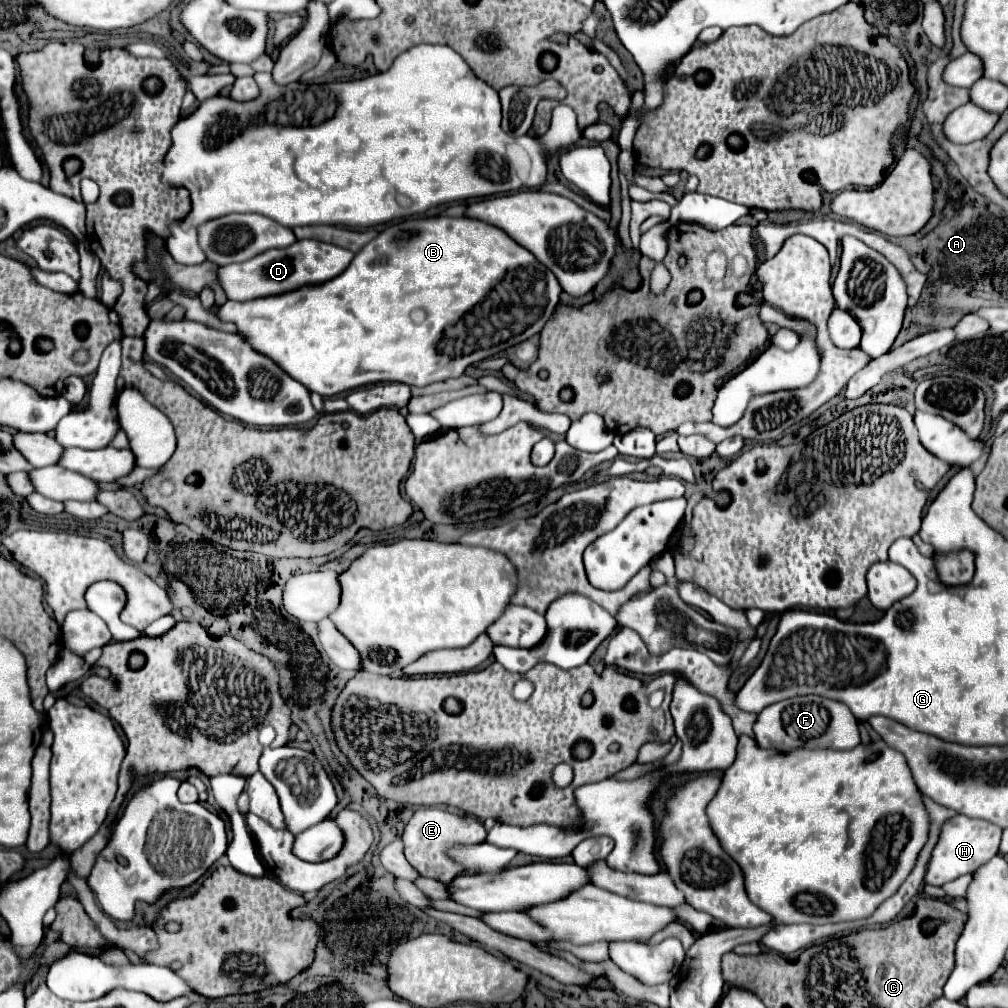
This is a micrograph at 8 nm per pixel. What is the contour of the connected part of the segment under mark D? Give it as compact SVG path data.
M298 240L288 248L266 250L266 252L262 252L262 256L254 256L254 260L222 266L218 270L218 276L220 276L222 288L226 290L226 296L230 300L248 302L248 300L256 300L256 298L292 292L302 286L324 284L326 280L332 280L338 274L342 274L346 270L346 266L352 262L352 258L354 258L354 254L346 248L326 244L320 240Z

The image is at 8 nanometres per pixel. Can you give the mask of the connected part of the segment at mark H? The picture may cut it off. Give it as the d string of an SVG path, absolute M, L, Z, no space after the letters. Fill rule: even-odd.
M962 814L950 818L942 826L940 840L938 840L936 848L932 850L924 882L932 884L932 886L944 886L946 882L956 880L958 876L974 874L982 864L986 864L994 854L998 854L1000 838L1002 838L1002 828L998 828L986 820L968 818Z

